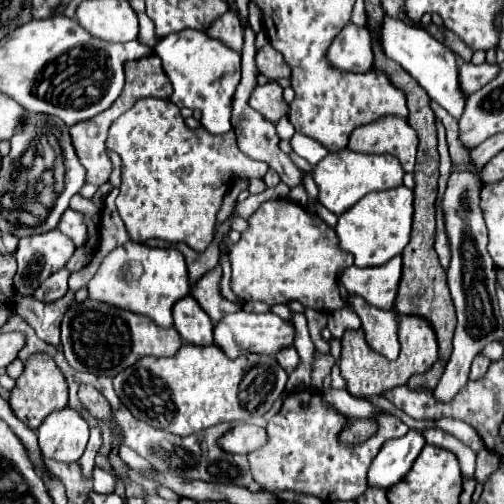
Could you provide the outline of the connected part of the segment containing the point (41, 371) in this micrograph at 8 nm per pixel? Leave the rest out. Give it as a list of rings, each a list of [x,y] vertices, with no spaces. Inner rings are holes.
[[[32,355],[24,363],[24,371],[16,379],[16,385],[10,391],[8,403],[10,403],[10,407],[12,407],[12,411],[14,411],[14,415],[18,419],[26,421],[32,429],[36,429],[50,413],[60,411],[60,409],[66,407],[66,403],[68,403],[66,379],[64,379],[60,369],[56,367],[56,363],[48,355]]]

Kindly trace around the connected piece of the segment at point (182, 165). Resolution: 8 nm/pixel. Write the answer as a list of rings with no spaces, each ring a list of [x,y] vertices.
[[[138,99],[132,109],[128,109],[122,117],[118,117],[110,129],[106,147],[116,151],[122,157],[122,185],[120,195],[116,197],[118,213],[128,229],[132,241],[146,241],[146,239],[164,239],[170,243],[186,243],[194,251],[204,251],[214,237],[216,215],[222,207],[222,199],[230,187],[232,177],[263,178],[268,171],[268,165],[238,151],[234,133],[228,131],[224,137],[210,135],[204,127],[188,129],[184,119],[174,107],[170,99]]]

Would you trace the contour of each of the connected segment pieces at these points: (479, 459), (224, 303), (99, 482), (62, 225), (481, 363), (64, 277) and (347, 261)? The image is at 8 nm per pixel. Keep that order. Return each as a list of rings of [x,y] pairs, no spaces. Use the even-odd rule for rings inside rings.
[[[486,448],[481,449],[476,456],[475,480],[482,484],[485,483],[488,479],[486,476],[490,476],[498,469],[500,464],[499,460],[500,457],[498,454]]]
[[[218,265],[218,267],[214,267],[214,271],[208,271],[200,279],[200,283],[196,283],[192,289],[192,297],[208,313],[212,323],[218,323],[228,313],[236,313],[240,309],[238,303],[232,303],[232,301],[222,297],[220,281],[222,281],[222,267]]]
[[[94,467],[94,491],[96,493],[112,493],[114,491],[114,479],[110,473],[106,473],[100,467]]]
[[[66,209],[60,223],[58,223],[58,229],[68,235],[76,247],[80,247],[86,239],[86,225],[84,225],[84,215],[80,211],[74,211],[74,209]]]
[[[478,355],[476,359],[474,359],[474,363],[472,363],[472,369],[470,369],[470,381],[478,381],[478,379],[482,379],[484,375],[486,375],[486,369],[488,369],[488,365],[490,365],[490,361],[486,359],[486,357],[482,357],[482,355]]]
[[[60,269],[56,271],[54,275],[50,275],[36,291],[34,291],[34,299],[38,301],[54,301],[54,299],[60,299],[66,295],[68,291],[68,275],[70,271],[68,269]]]
[[[286,199],[262,203],[258,211],[248,219],[248,229],[240,235],[240,241],[230,245],[228,257],[232,263],[230,287],[232,293],[238,295],[242,301],[264,301],[268,305],[274,305],[274,303],[288,303],[296,299],[304,307],[312,307],[324,313],[332,313],[344,307],[342,295],[338,291],[336,275],[338,269],[350,267],[354,263],[354,257],[338,249],[336,231],[330,229],[316,213],[310,213],[306,207],[300,207]]]

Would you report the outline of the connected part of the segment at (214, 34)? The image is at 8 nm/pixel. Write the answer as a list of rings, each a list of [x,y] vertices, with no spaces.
[[[228,11],[222,19],[218,19],[214,23],[214,27],[210,27],[208,35],[212,39],[222,41],[224,45],[228,45],[230,49],[234,49],[236,53],[242,53],[242,41],[244,41],[242,39],[242,25],[240,25],[240,21],[236,19],[234,13]]]

